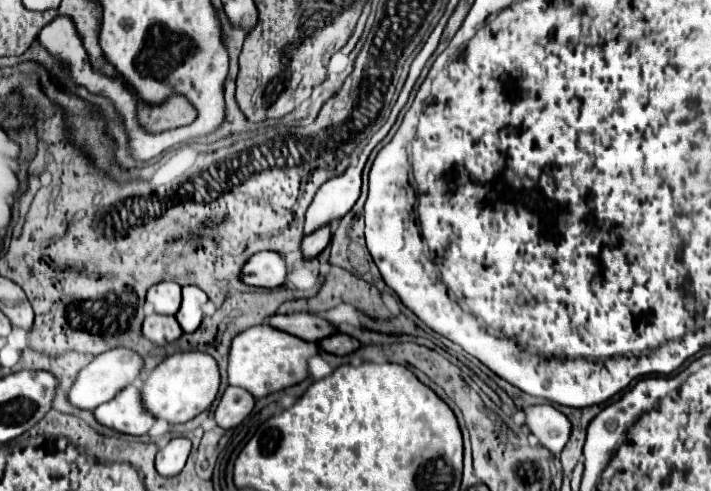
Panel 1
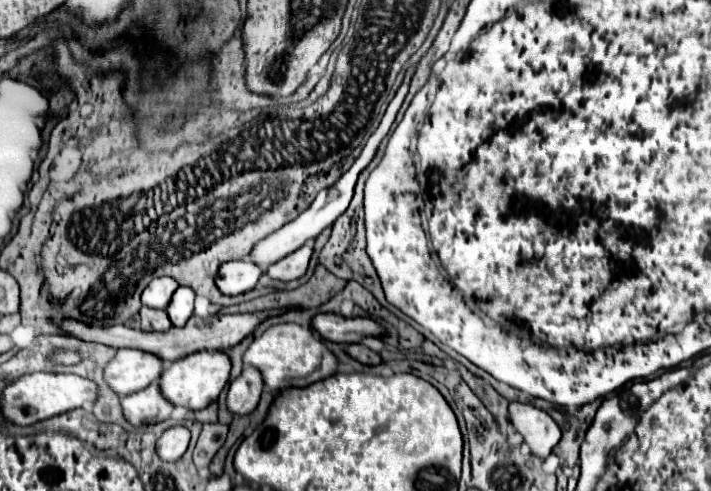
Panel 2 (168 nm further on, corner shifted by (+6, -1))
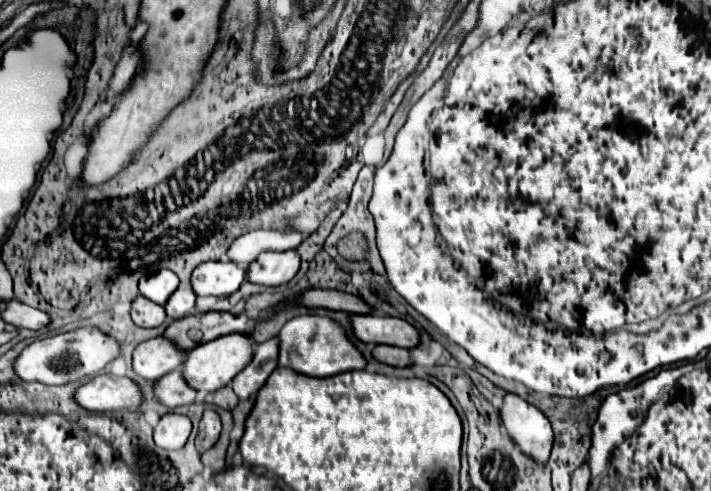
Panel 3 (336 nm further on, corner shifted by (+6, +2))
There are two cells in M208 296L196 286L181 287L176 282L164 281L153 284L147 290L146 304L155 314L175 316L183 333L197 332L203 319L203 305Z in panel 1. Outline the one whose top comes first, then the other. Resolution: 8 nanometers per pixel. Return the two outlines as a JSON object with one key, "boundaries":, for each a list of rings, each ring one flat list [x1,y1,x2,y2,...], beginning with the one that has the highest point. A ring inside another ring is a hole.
{"boundaries":[[[164,281,153,284,147,290,146,304,155,314,175,316,181,305,181,286,176,282]],[[196,286,181,287,181,305,175,317,183,333,197,332,203,319,203,305,208,299,207,294]]]}

